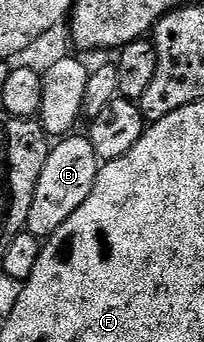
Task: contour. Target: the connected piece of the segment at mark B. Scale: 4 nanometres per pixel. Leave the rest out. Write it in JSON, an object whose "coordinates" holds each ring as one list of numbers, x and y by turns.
{"coordinates":[[69,135,57,140,48,150,46,167,42,167,42,175,38,175,38,187,34,191,34,203,30,203,27,232,41,239,52,236,86,199,90,199,90,191,94,191,96,176,100,174,102,164,96,156,91,140,87,136]]}

